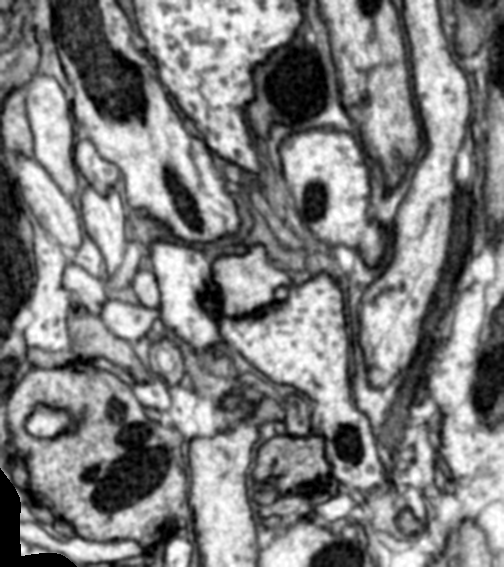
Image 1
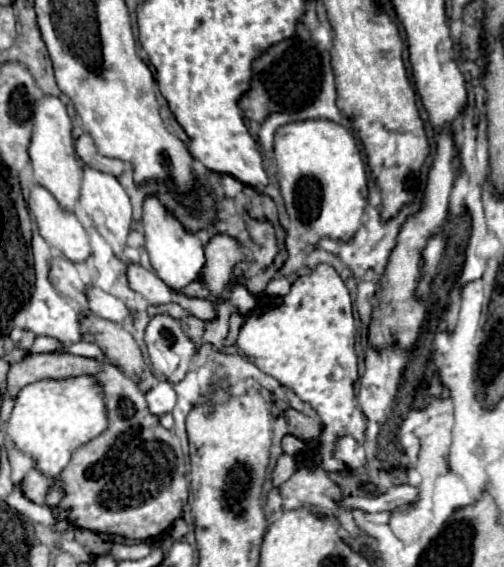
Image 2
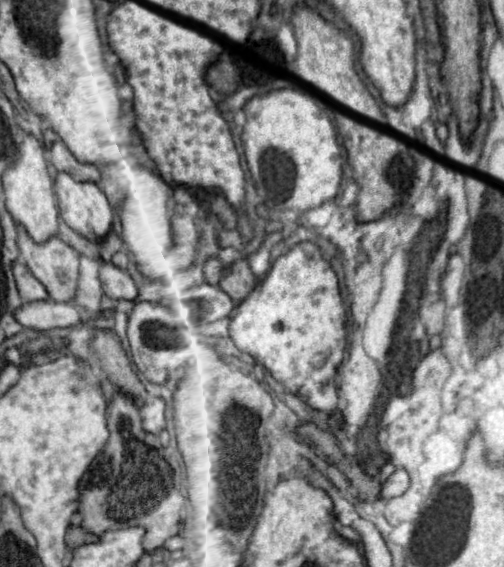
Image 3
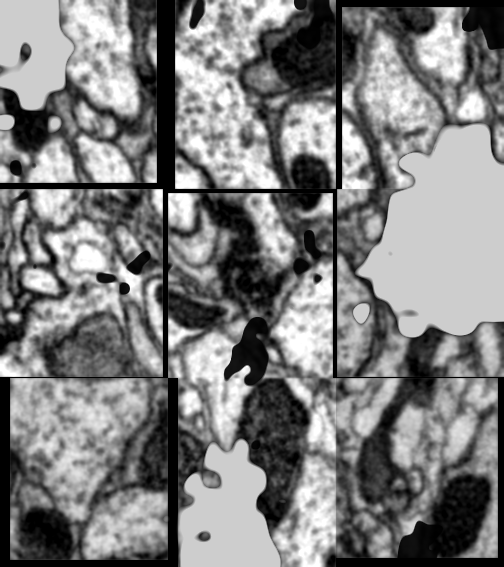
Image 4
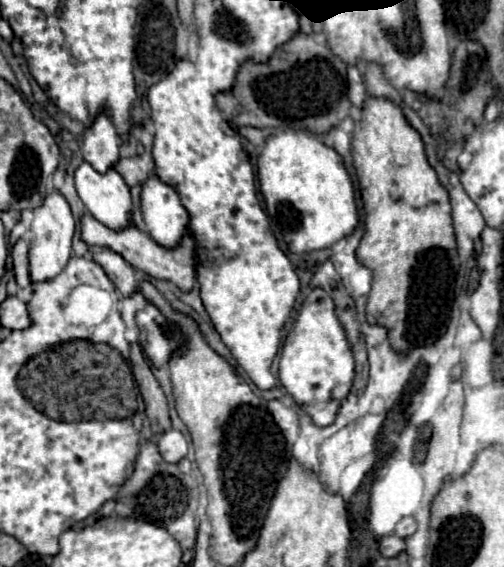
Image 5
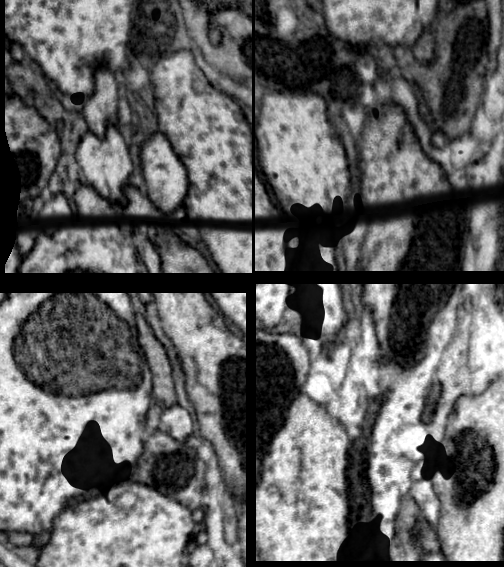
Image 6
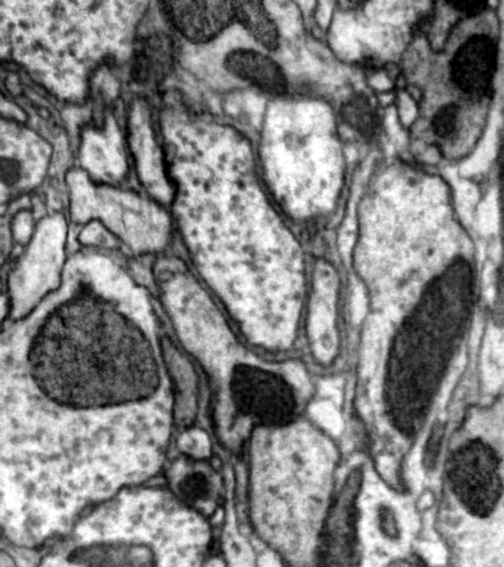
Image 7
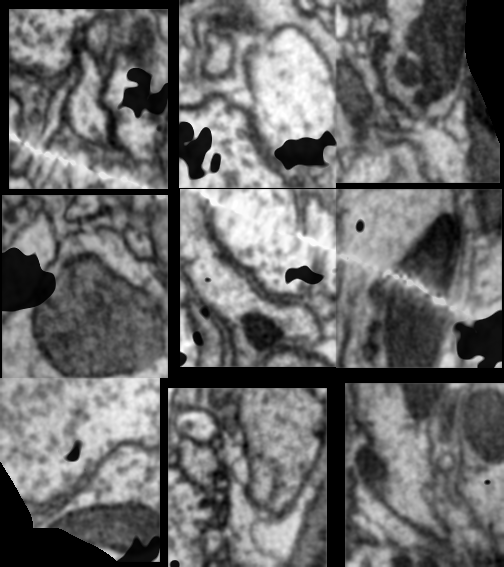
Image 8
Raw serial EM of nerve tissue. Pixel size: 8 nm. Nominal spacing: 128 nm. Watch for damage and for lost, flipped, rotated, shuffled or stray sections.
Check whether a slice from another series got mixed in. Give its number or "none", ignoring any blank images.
none

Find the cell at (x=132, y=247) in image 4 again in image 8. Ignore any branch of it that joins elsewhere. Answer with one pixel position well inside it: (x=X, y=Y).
(x=89, y=204)

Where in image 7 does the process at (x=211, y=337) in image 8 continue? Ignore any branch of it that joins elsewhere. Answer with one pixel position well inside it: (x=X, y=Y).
(x=185, y=377)

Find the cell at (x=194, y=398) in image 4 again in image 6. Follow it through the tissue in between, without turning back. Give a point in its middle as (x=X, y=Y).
(x=176, y=420)

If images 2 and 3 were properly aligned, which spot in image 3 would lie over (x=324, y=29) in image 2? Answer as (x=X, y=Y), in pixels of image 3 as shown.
(x=280, y=38)

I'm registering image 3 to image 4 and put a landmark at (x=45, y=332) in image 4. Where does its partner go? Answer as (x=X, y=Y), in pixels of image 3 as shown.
(x=26, y=362)

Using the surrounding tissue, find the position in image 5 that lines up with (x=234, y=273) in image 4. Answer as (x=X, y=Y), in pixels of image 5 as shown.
(x=227, y=307)

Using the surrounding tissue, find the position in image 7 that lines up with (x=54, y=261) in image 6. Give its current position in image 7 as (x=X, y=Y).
(x=56, y=306)

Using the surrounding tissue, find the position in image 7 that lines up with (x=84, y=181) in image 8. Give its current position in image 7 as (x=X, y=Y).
(x=79, y=203)

